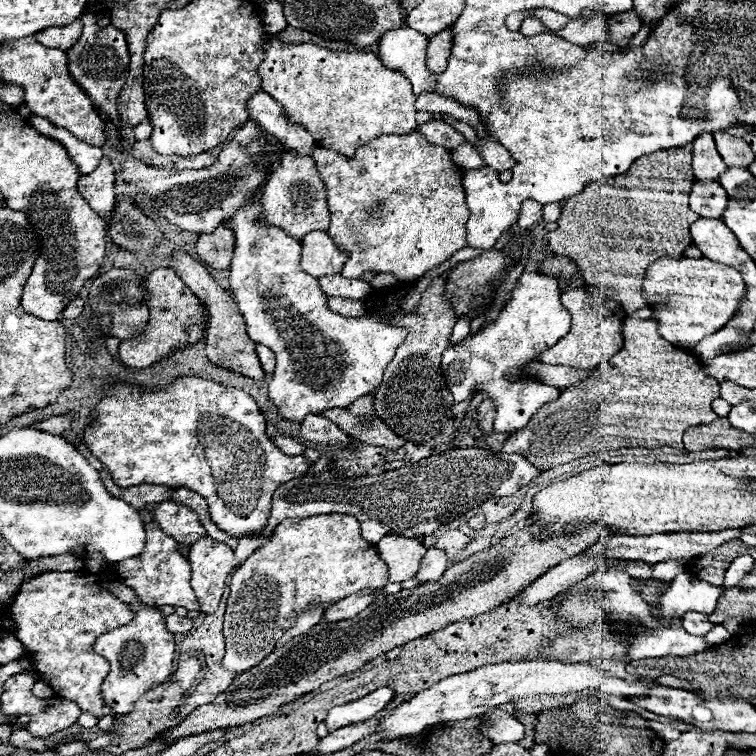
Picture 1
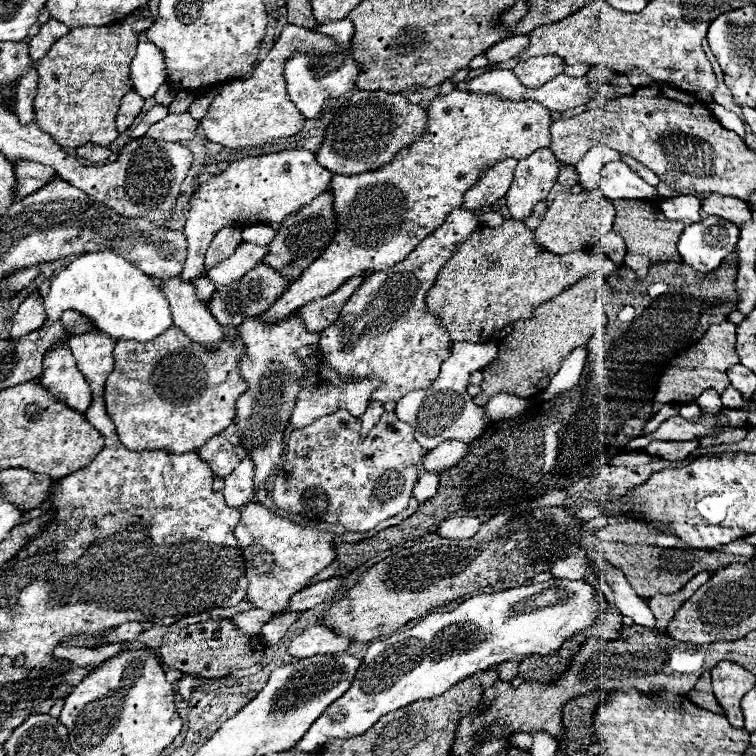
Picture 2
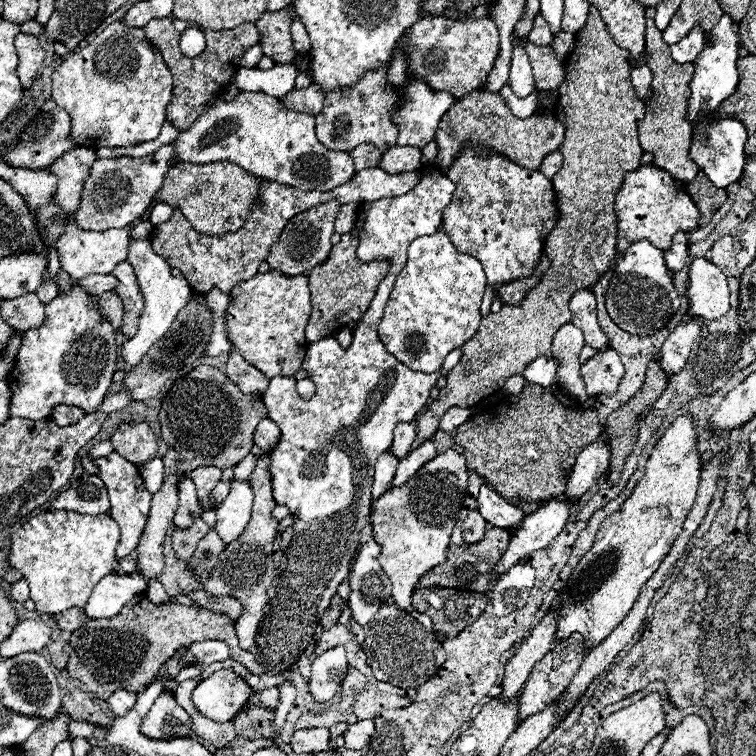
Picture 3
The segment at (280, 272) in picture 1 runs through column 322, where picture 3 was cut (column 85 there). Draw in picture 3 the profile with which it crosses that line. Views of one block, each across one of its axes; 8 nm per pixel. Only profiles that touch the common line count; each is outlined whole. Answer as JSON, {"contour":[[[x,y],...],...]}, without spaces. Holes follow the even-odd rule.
{"contour":[[[74,284],[70,292],[62,292],[46,304],[44,324],[36,330],[28,330],[22,338],[16,366],[6,380],[12,390],[10,416],[42,420],[48,418],[58,404],[96,412],[112,386],[116,360],[118,346],[112,324],[94,308],[94,296]]]}

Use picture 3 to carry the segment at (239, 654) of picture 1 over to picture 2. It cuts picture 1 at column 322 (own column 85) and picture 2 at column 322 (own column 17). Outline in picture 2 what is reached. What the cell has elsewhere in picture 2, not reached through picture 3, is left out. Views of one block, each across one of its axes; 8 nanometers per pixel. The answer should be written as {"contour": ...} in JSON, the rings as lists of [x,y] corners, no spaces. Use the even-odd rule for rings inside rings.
{"contour":[[[256,502],[244,504],[240,512],[242,516],[238,526],[234,528],[234,534],[246,560],[246,600],[252,602],[256,608],[280,612],[284,606],[288,606],[288,600],[296,592],[304,590],[304,584],[312,576],[316,576],[320,570],[334,562],[334,534],[324,530],[312,530],[288,518],[280,518]]]}

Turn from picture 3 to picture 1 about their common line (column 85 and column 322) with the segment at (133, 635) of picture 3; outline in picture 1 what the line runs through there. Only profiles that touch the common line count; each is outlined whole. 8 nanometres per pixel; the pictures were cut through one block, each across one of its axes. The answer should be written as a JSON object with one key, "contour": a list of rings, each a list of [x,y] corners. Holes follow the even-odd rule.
{"contour":[[[538,526],[522,528],[520,532],[500,540],[496,546],[472,554],[470,558],[450,566],[438,582],[420,584],[412,590],[400,590],[398,594],[380,594],[380,598],[376,598],[364,612],[350,620],[316,624],[304,636],[292,638],[288,644],[266,656],[266,660],[262,660],[248,672],[238,674],[228,690],[222,692],[212,704],[196,708],[178,726],[162,732],[164,740],[172,744],[186,736],[210,732],[216,728],[240,726],[268,716],[276,708],[296,700],[306,692],[320,688],[332,678],[362,668],[372,658],[396,646],[422,638],[468,616],[484,614],[502,606],[512,596],[516,596],[516,592],[532,584],[532,580],[542,576],[552,566],[580,554],[598,540],[612,536],[612,532],[604,526],[592,526],[576,534],[546,540],[538,540],[536,534],[540,532],[542,530]]]}

